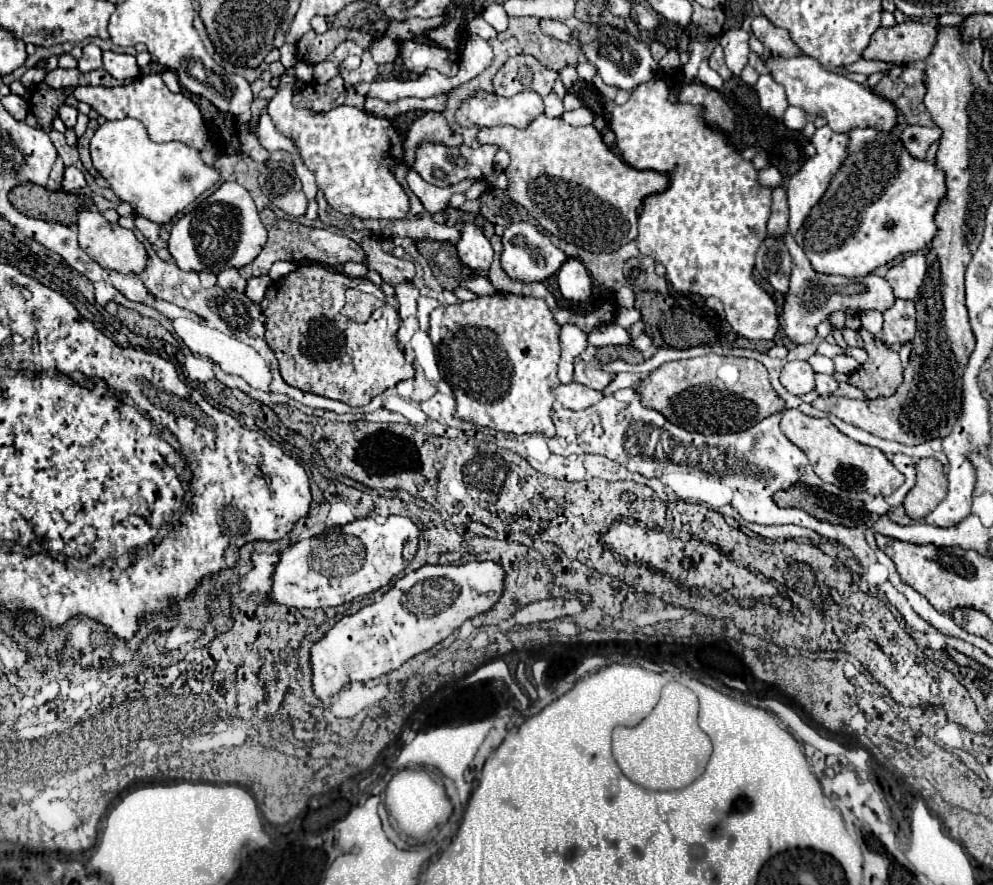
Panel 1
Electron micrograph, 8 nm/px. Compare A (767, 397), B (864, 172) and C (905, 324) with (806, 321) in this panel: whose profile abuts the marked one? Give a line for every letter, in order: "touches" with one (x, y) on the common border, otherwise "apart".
A: apart
B: touches (825, 273)
C: touches (890, 306)

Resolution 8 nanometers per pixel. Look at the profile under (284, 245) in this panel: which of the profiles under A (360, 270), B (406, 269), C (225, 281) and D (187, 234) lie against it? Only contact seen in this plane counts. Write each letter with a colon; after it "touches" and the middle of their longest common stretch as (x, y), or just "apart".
A: touches (354, 261)
B: touches (364, 252)
C: touches (241, 275)
D: touches (264, 244)

